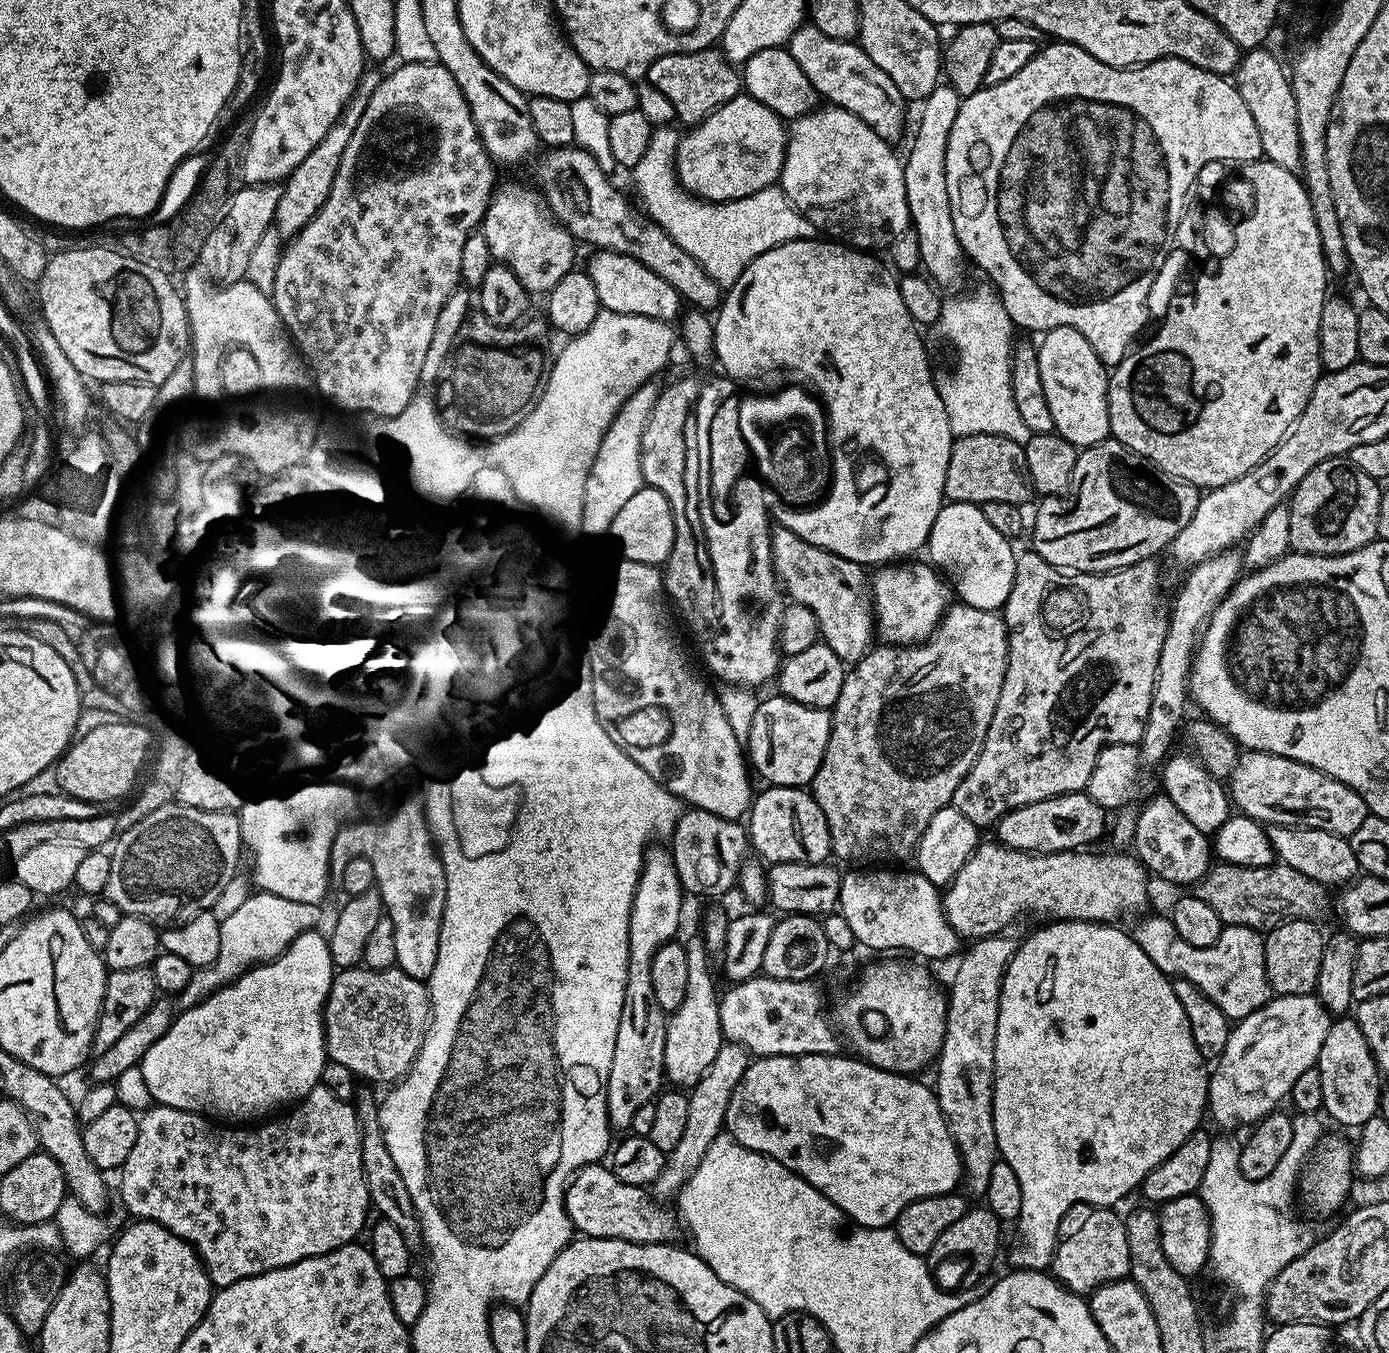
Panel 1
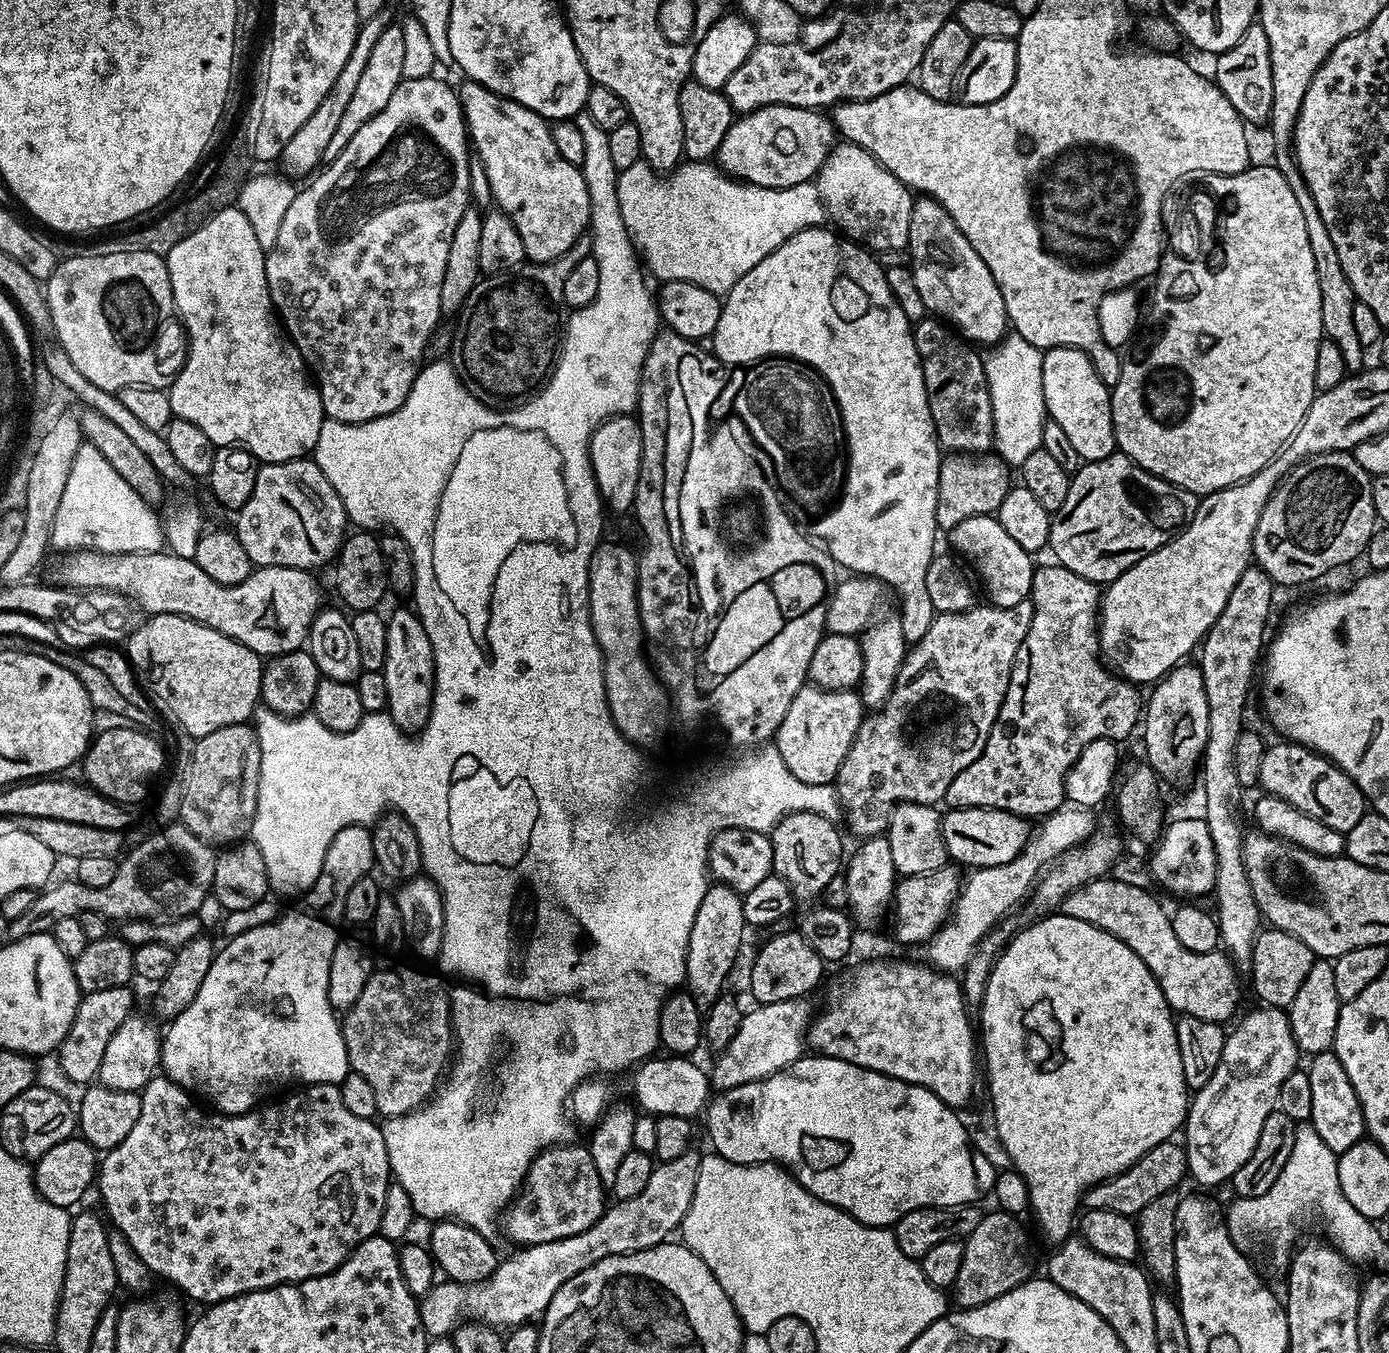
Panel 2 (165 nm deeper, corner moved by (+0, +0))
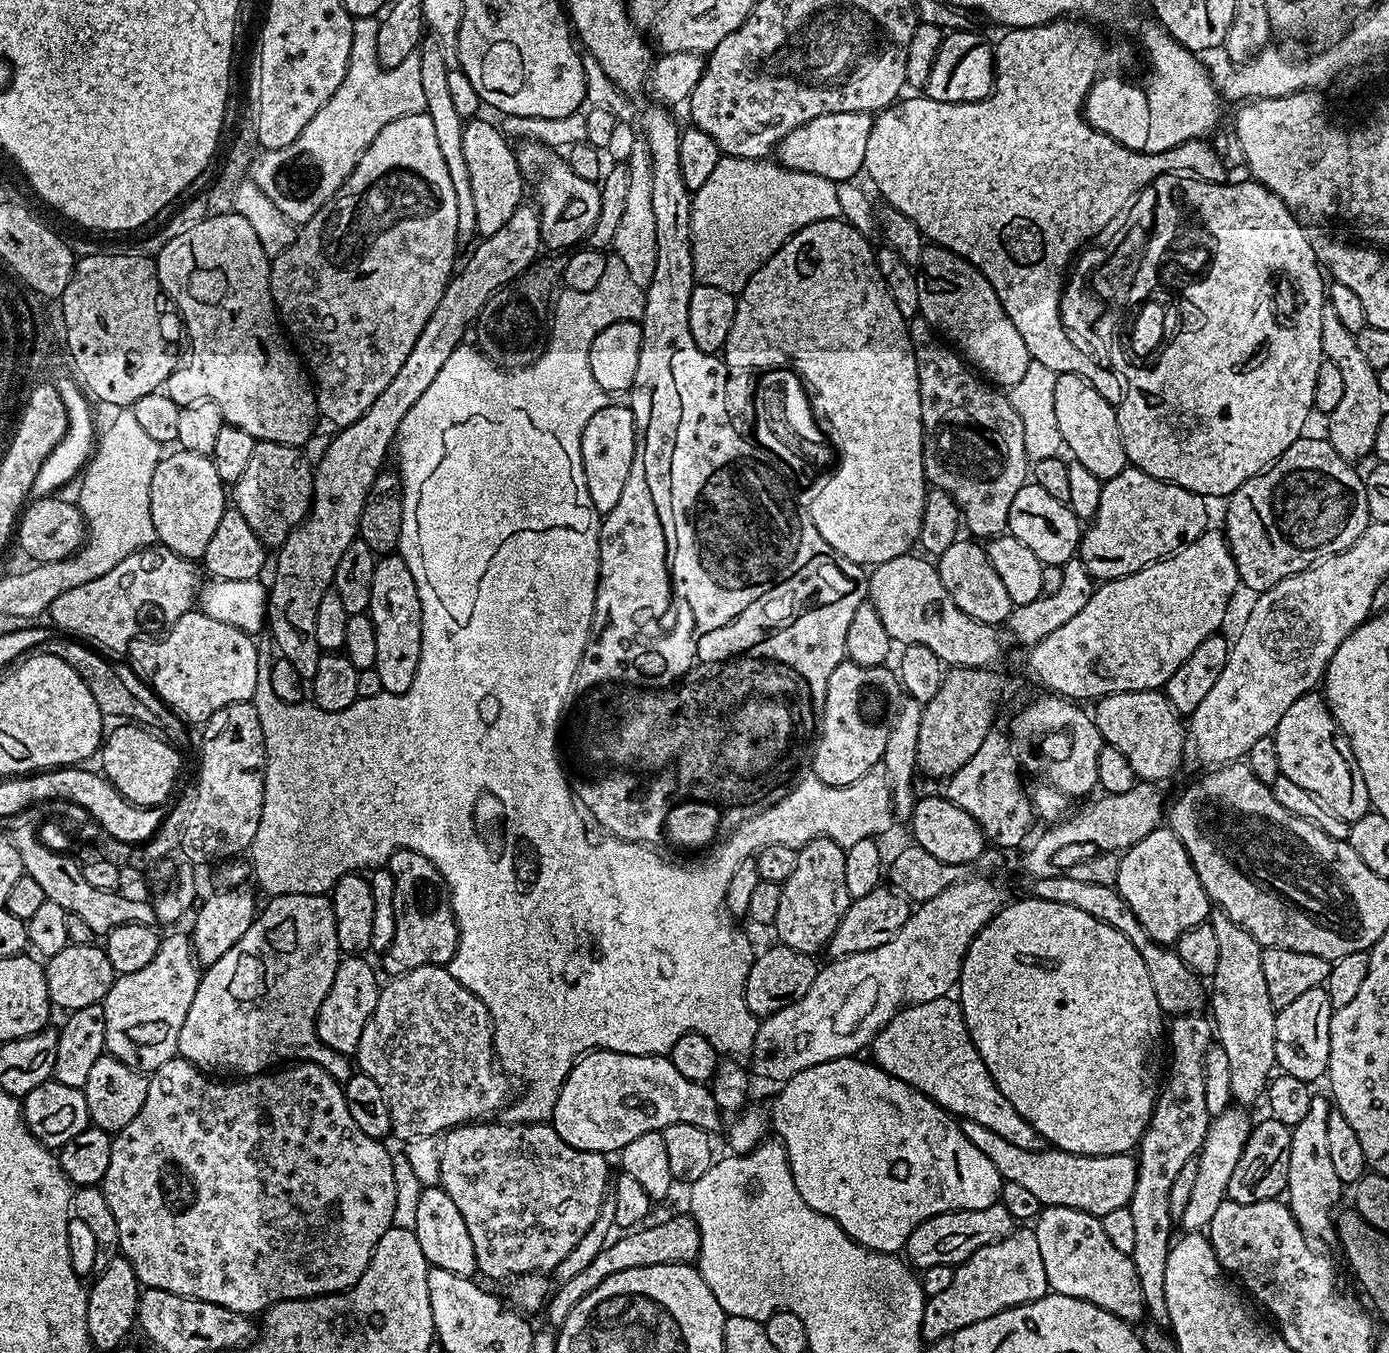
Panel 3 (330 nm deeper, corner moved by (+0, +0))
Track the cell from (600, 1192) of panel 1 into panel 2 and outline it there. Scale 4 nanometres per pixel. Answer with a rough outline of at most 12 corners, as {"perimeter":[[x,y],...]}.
{"perimeter":[[583,1143],[545,1148],[503,1213],[517,1245],[582,1234],[606,1186]]}

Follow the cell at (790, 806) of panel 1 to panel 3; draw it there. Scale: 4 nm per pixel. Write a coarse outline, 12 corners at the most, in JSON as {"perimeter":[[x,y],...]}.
{"perimeter":[[825,836],[797,851],[776,940],[827,949],[852,905],[846,849]]}

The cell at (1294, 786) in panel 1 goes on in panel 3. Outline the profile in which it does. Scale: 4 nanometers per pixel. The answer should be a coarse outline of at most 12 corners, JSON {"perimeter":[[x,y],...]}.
{"perimeter":[[1319,691],[1302,694],[1274,735],[1281,776],[1347,824],[1367,814]]}

